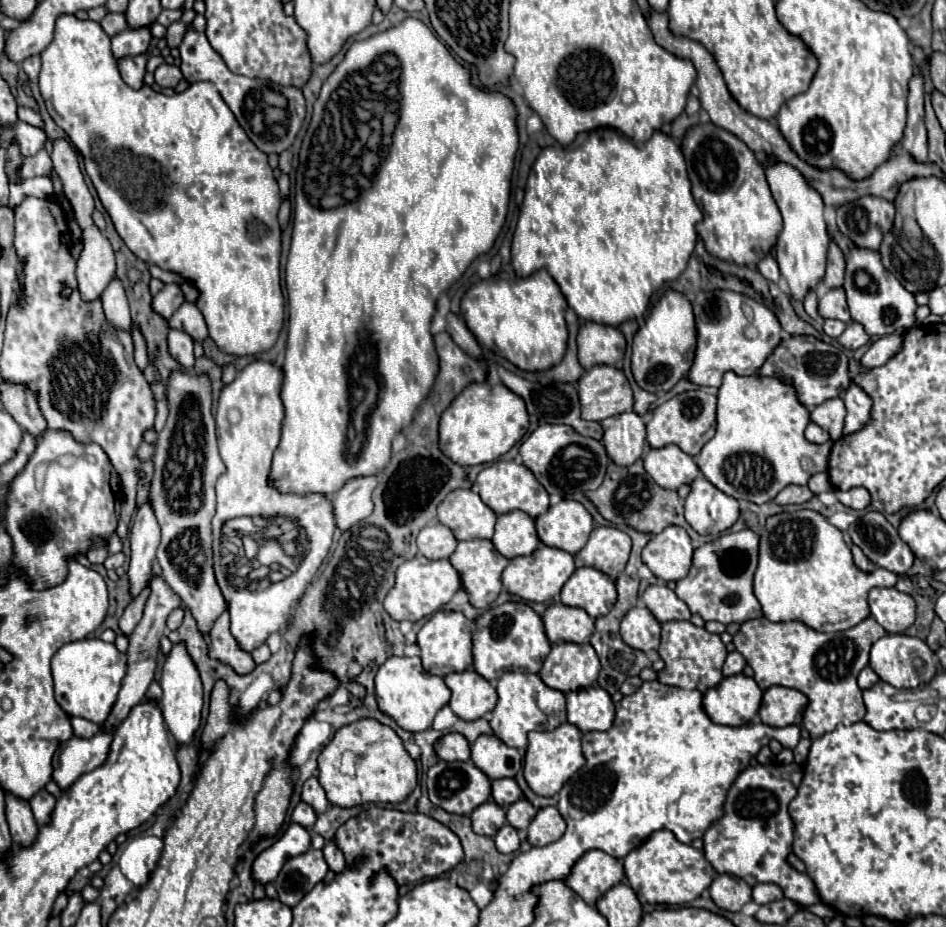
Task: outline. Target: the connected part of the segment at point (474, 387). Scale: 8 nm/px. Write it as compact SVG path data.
M469 383L439 419L439 449L453 463L483 465L505 455L529 429L529 415L519 395L513 395L505 385L489 387L487 383Z

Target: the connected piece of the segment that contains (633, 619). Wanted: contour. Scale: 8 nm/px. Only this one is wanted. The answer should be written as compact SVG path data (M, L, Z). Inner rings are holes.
M633 607L621 621L623 641L639 651L653 651L659 647L661 623L653 617L649 609Z

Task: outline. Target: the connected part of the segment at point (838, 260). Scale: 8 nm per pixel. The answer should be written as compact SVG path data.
M829 243L829 253L827 253L827 273L823 283L827 287L841 287L843 285L843 277L845 277L845 255L843 251L837 247L837 243Z

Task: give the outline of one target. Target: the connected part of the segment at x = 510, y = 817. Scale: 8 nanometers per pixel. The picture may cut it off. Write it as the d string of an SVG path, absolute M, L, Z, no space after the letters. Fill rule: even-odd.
M519 799L517 803L509 805L505 815L507 815L507 823L513 825L515 829L527 829L531 819L535 817L537 809L527 801L527 799Z

